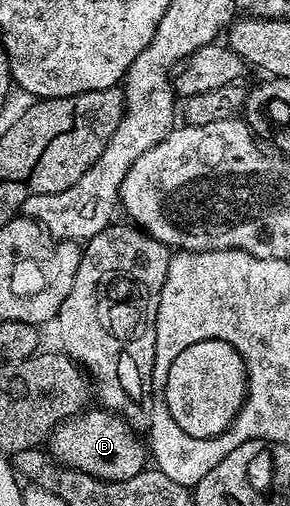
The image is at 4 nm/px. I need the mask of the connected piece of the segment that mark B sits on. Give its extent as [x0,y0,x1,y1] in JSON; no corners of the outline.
[46,408,150,481]

